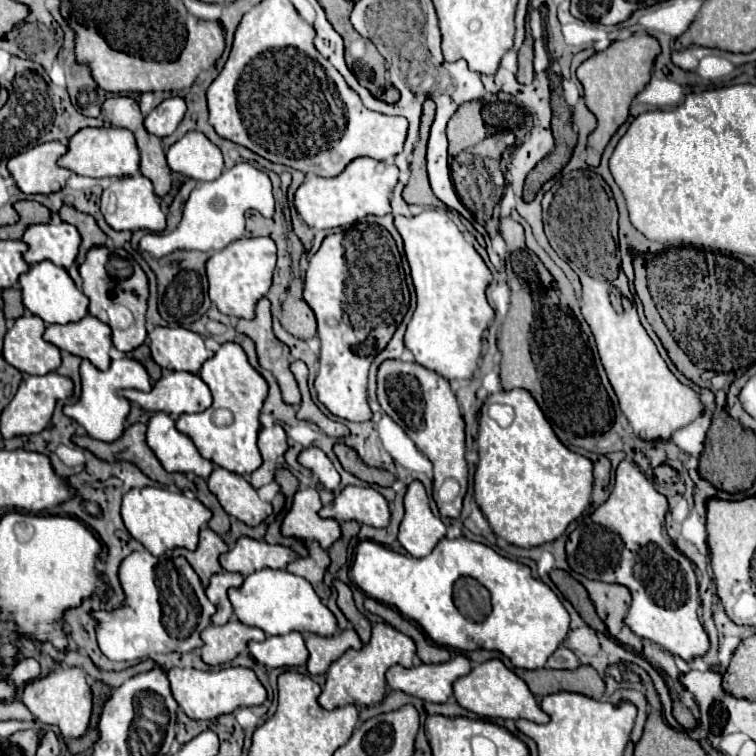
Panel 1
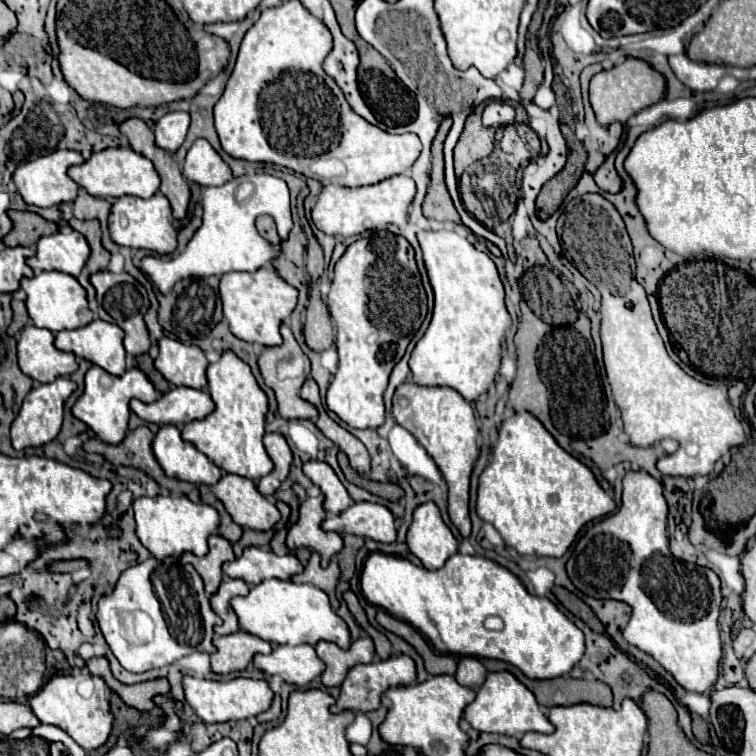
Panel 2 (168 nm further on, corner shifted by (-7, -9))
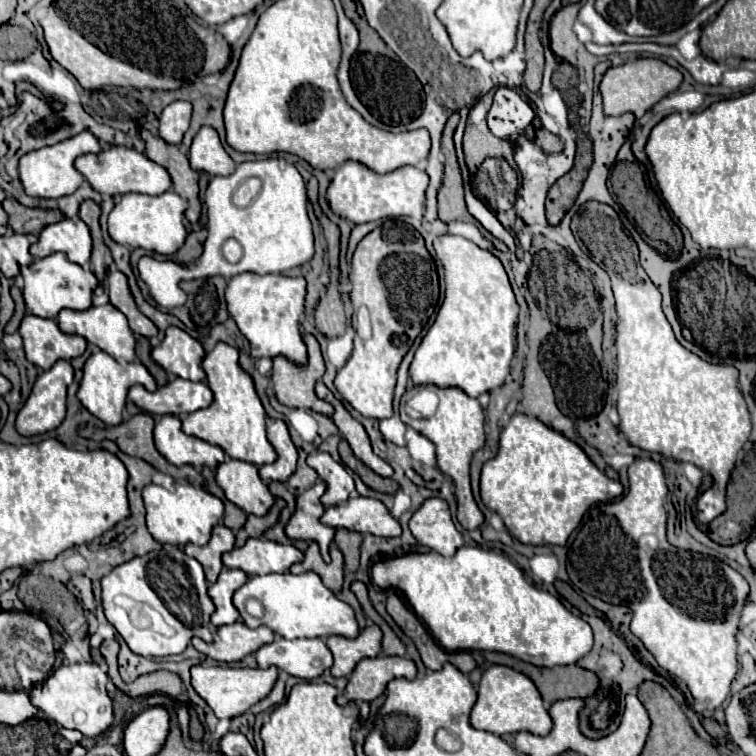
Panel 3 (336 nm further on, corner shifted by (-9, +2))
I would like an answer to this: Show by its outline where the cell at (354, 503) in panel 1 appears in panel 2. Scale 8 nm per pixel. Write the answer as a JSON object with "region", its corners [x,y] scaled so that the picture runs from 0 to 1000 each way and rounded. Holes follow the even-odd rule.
{"region":[[[476,663],[463,668],[458,676],[434,684],[426,692],[429,702],[444,702],[444,705],[468,705],[476,710],[487,710],[503,718],[519,718],[524,716],[524,694],[521,681],[513,671],[500,665]]]}

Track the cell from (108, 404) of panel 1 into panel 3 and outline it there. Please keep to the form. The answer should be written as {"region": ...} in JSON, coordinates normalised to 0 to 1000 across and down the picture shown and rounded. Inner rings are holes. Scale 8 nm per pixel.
{"region":[[[127,463],[111,481],[111,500],[106,505],[106,516],[103,516],[103,526],[106,532],[127,550],[132,553],[138,561],[153,563],[161,558],[161,542],[164,542],[164,532],[169,524],[172,511],[185,508],[193,516],[204,519],[206,516],[206,503],[198,497],[198,492],[193,489],[193,484],[188,479],[169,479],[169,481],[159,481],[153,479],[146,468]]]}

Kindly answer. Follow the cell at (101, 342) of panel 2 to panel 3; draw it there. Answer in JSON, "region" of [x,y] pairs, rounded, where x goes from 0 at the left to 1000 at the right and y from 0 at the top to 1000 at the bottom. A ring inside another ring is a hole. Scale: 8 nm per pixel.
{"region":[[[148,402],[119,405],[116,410],[93,410],[93,407],[85,407],[77,415],[77,431],[87,442],[103,442],[103,444],[114,447],[119,455],[124,455],[132,463],[143,466],[156,479],[177,479],[180,476],[180,468],[177,468],[177,455],[180,455],[177,442],[175,442],[175,437],[169,431],[167,418],[156,407],[151,407]]]}

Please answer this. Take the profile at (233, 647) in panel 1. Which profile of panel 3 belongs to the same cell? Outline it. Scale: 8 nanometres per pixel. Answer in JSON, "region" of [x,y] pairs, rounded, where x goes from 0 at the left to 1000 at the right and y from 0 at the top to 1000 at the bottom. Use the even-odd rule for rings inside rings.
{"region":[[[315,820],[310,825],[291,828],[278,852],[265,844],[254,844],[254,854],[288,876],[315,876],[360,847],[362,836],[354,828],[341,828],[333,833],[320,820]]]}

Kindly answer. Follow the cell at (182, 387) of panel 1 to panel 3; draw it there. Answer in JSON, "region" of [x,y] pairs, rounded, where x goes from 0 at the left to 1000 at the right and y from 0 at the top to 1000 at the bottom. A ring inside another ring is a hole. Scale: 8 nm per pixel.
{"region":[[[233,500],[206,519],[196,519],[188,511],[175,511],[169,526],[196,548],[251,548],[267,540],[275,540],[283,529],[280,516],[270,505],[254,505]]]}

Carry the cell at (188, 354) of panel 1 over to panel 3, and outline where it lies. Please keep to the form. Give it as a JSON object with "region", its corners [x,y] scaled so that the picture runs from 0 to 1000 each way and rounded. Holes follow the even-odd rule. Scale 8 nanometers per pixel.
{"region":[[[225,431],[220,447],[212,458],[201,460],[201,474],[222,492],[246,503],[267,505],[272,500],[265,479],[270,474],[270,460],[243,437]]]}

